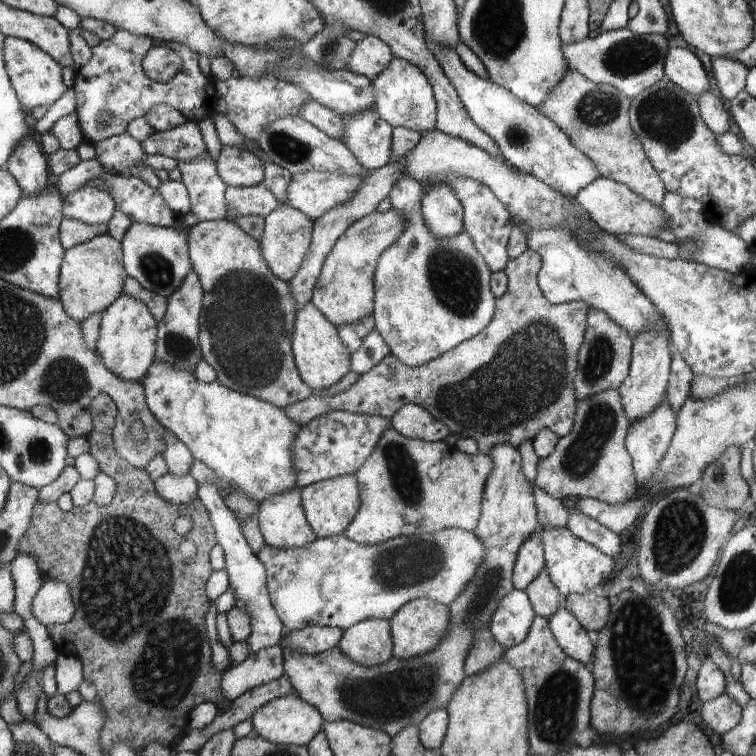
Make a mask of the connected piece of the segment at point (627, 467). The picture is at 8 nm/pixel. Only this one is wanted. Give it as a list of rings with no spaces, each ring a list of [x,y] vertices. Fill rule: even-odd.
[[[607,389],[576,402],[573,426],[564,437],[556,440],[551,454],[538,458],[532,484],[551,498],[562,501],[568,497],[593,499],[608,505],[625,505],[637,498],[640,490],[634,479],[631,459],[624,447],[628,418],[625,416],[617,390]]]

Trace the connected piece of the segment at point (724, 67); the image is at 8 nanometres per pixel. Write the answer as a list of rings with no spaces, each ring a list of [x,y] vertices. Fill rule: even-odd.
[[[715,57],[710,61],[718,95],[730,101],[744,90],[748,70],[731,57]]]

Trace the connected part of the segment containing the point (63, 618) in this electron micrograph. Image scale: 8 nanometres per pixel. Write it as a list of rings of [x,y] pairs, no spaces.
[[[47,580],[32,602],[32,611],[47,627],[74,620],[77,607],[65,581]]]

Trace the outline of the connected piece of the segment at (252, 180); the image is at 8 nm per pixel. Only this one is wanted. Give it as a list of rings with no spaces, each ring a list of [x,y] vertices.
[[[223,145],[218,156],[219,176],[229,187],[261,185],[266,177],[264,162],[247,149]]]

